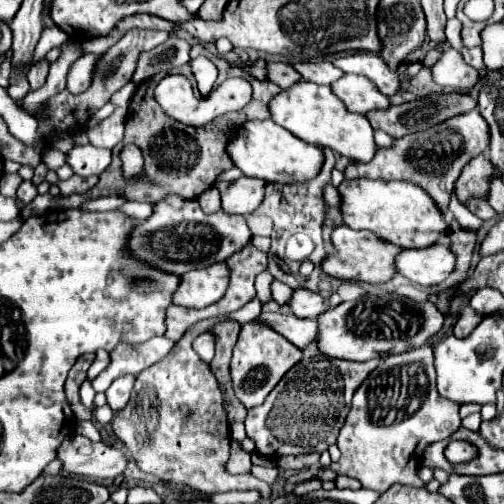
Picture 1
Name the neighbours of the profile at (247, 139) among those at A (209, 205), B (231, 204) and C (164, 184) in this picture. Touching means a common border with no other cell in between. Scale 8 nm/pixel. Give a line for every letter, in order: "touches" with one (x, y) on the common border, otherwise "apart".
A: apart
B: touches (256, 177)
C: touches (237, 129)

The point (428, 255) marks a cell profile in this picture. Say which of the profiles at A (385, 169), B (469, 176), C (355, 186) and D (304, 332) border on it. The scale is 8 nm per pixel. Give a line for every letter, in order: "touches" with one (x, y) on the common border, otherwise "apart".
A: apart
B: apart
C: touches (419, 248)
D: apart

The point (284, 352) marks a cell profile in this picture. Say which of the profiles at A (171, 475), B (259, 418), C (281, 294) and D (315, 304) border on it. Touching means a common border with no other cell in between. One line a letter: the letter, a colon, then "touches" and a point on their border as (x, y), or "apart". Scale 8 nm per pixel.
A: touches (249, 321)
B: touches (275, 385)
C: apart
D: apart

